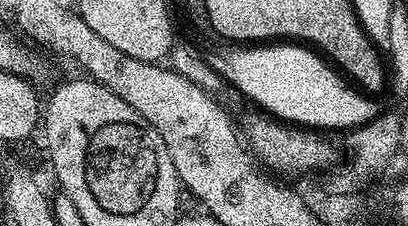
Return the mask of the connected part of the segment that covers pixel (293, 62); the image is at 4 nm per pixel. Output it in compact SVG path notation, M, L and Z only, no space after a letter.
M313 49L261 50L255 53L236 54L232 50L220 50L220 54L206 54L213 71L229 84L234 84L244 95L266 108L267 113L284 122L316 130L322 128L346 128L361 126L381 113L382 106L370 100L369 95L348 83L341 73Z

